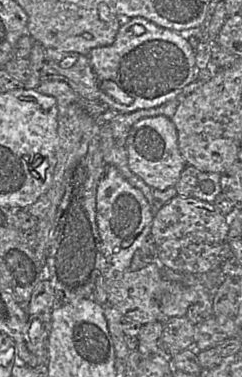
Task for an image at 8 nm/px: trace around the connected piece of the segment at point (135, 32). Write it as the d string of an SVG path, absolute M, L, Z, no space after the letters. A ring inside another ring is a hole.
M144 17L121 20L109 45L90 47L85 52L96 86L96 101L105 111L128 116L135 110L158 106L177 96L196 76L194 48L180 33L159 27Z

